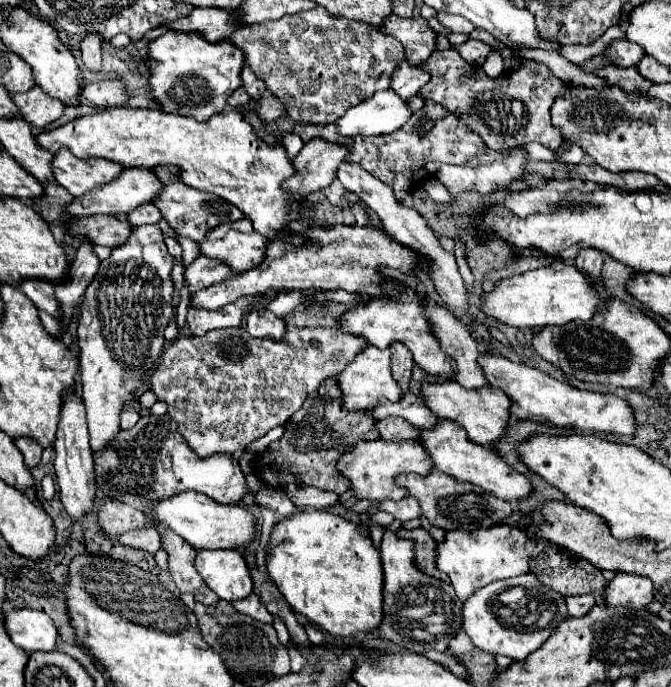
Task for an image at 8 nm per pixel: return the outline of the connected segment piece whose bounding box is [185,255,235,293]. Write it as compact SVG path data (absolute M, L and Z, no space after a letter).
M199 255L185 273L189 293L195 289L207 289L207 285L215 285L215 281L223 281L223 277L231 277L235 273L229 265L221 265L221 261L211 261L211 257Z

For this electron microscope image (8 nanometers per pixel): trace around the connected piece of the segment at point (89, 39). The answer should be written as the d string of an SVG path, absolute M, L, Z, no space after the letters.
M87 33L81 41L81 53L83 53L83 63L91 71L101 69L101 49L103 49L103 35L101 33Z

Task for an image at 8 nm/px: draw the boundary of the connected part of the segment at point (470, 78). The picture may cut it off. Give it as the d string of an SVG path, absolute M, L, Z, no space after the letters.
M447 49L433 53L423 67L431 71L431 81L419 93L449 111L459 111L463 123L479 133L489 149L511 149L531 141L557 149L563 143L559 129L551 125L551 105L555 97L563 97L569 85L557 79L547 65L527 59L517 71L505 71L491 79L479 65L467 65L455 49Z

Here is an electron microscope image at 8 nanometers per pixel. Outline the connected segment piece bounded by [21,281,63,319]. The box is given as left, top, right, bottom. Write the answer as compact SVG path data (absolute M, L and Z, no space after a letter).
M23 281L21 283L21 291L37 305L37 309L47 311L53 317L63 317L61 313L61 305L57 301L57 297L53 295L53 285L47 281Z

